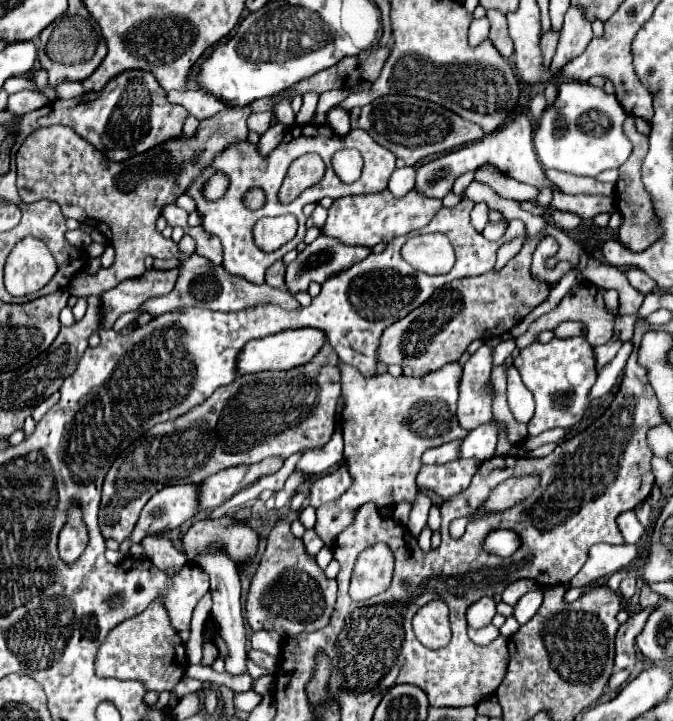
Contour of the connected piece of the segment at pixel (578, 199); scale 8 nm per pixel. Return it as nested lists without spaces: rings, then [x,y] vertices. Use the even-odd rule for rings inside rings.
[[[552,188],[552,208],[574,212],[584,220],[590,220],[598,214],[614,214],[616,206],[612,198],[606,196],[564,196],[560,190]]]

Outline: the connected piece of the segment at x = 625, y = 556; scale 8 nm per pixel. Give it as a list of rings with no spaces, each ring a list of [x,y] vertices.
[[[594,544],[590,548],[588,560],[582,566],[582,570],[570,580],[570,586],[588,586],[596,582],[598,578],[612,576],[614,572],[620,572],[628,568],[638,558],[638,548],[626,548],[622,546],[612,546],[612,544]]]

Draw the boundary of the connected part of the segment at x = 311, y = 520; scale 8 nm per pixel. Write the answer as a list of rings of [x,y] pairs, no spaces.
[[[306,506],[298,514],[298,520],[304,524],[306,529],[313,529],[316,523],[316,509],[312,506]]]

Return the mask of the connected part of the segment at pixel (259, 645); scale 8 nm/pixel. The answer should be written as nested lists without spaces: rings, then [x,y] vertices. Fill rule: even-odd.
[[[258,630],[252,636],[252,648],[254,650],[262,650],[266,654],[274,654],[280,656],[282,654],[282,642],[284,638],[280,634],[276,634],[274,630]]]

